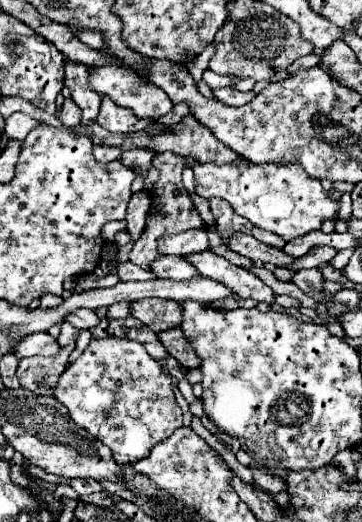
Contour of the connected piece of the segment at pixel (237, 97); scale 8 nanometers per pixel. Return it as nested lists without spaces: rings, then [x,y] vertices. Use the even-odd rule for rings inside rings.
[[[227,86],[225,88],[215,88],[213,96],[215,96],[215,100],[219,100],[227,106],[243,106],[243,104],[247,104],[255,98],[253,92],[239,92],[239,90],[227,88]]]

